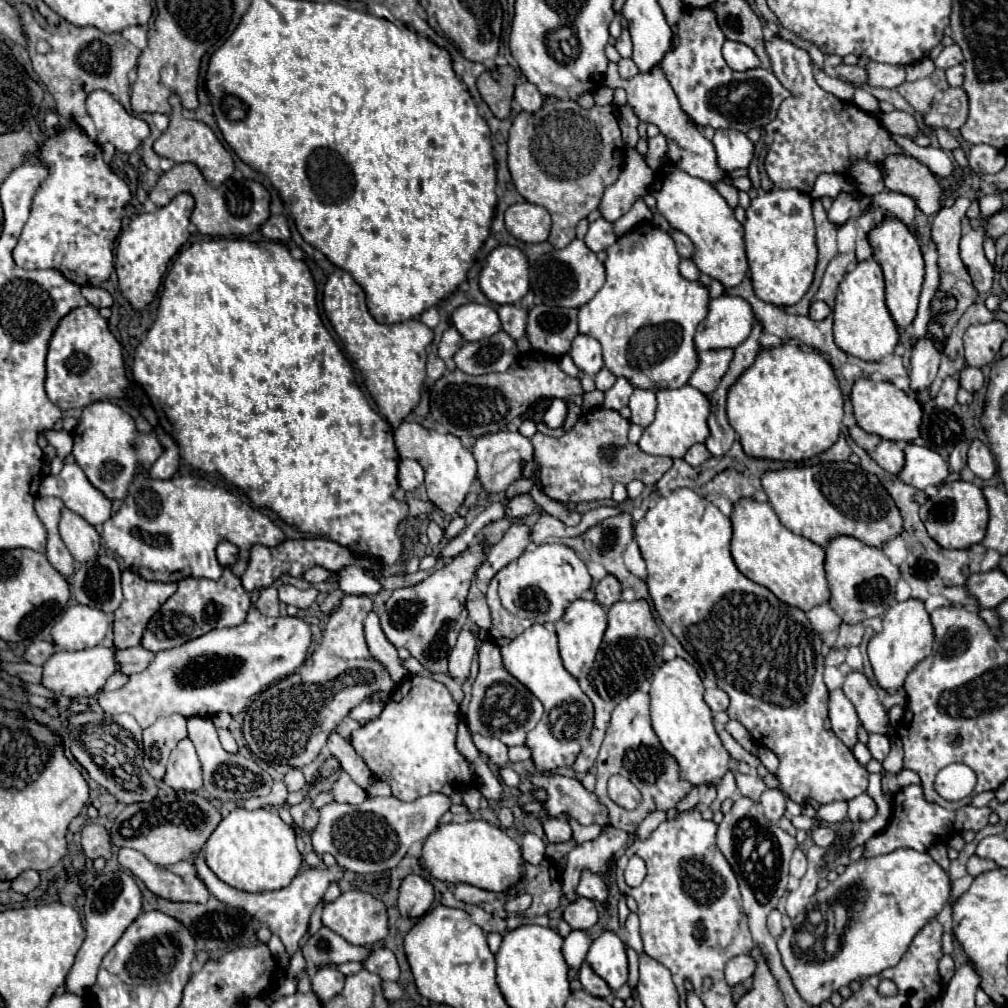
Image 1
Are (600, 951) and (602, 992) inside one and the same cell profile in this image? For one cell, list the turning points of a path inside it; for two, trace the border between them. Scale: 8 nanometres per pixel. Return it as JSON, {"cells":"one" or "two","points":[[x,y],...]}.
{"cells":"two","points":[[585,962],[589,963],[591,968],[614,991]]}

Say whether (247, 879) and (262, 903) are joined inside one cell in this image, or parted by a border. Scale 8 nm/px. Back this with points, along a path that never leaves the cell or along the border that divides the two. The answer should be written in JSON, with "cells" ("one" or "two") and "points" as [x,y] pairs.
{"cells":"two","points":[[210,868],[219,880],[228,884],[231,888],[235,888],[235,890],[248,892],[249,894],[280,890],[291,884],[293,878]]}

